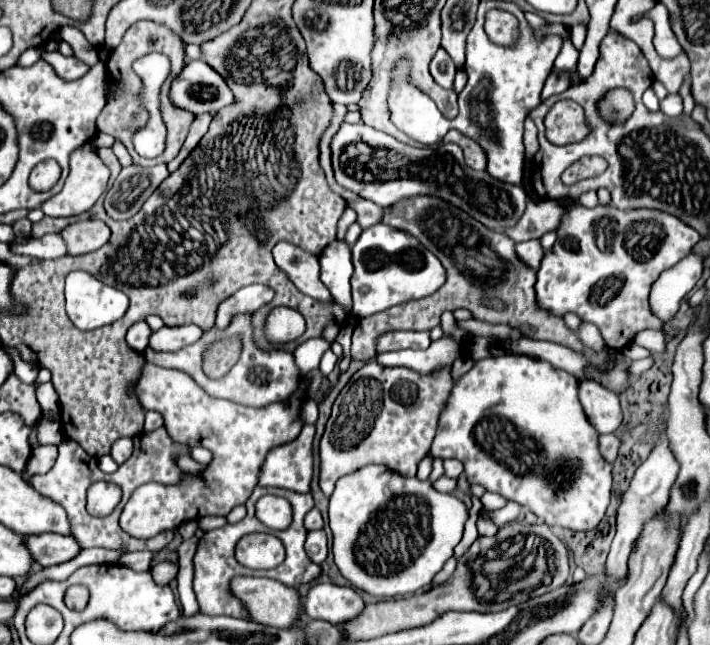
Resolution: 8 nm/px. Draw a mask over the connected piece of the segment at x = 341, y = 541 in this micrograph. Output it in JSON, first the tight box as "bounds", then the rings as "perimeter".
{"bounds":[329,465,469,599],"perimeter":[[[367,465],[355,473],[349,473],[349,475],[343,475],[337,485],[335,485],[335,491],[329,499],[329,527],[333,531],[333,555],[335,555],[335,565],[337,569],[341,571],[341,575],[357,589],[369,593],[369,595],[375,595],[379,599],[391,599],[391,597],[403,597],[403,595],[413,595],[421,589],[427,589],[433,581],[433,577],[441,571],[443,563],[453,555],[453,549],[455,545],[461,541],[463,537],[463,527],[465,527],[465,521],[469,517],[469,511],[467,507],[463,505],[463,501],[459,501],[455,495],[445,495],[445,493],[439,493],[435,489],[431,489],[431,481],[419,481],[417,477],[403,477],[383,465]]]}

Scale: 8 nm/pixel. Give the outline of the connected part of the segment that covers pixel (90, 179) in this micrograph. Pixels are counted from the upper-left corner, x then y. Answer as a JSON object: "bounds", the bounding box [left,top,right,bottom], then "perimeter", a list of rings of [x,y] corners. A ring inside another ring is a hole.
{"bounds":[43,141,109,217],"perimeter":[[[87,141],[87,143],[83,143],[81,147],[77,147],[71,153],[69,175],[63,189],[61,189],[61,195],[55,195],[55,197],[47,199],[43,213],[47,217],[73,217],[73,215],[81,215],[81,213],[89,211],[95,205],[95,201],[105,193],[107,181],[109,181],[109,169],[99,161],[93,143]]]}

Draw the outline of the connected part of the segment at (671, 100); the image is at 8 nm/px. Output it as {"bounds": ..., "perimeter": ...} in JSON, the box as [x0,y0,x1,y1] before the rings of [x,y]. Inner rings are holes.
{"bounds":[659,95,683,117],"perimeter":[[[667,95],[661,103],[659,103],[659,111],[667,117],[679,117],[683,111],[683,101],[681,95]]]}

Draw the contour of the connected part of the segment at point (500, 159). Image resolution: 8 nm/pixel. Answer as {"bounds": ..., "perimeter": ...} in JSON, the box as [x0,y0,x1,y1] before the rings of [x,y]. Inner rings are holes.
{"bounds":[451,1,563,183],"perimeter":[[[481,1],[477,21],[467,37],[467,61],[465,73],[469,81],[459,93],[459,115],[451,121],[451,127],[459,129],[465,137],[477,141],[487,155],[487,173],[505,183],[521,183],[523,175],[523,121],[531,109],[535,109],[541,99],[541,89],[545,79],[553,69],[553,61],[561,51],[563,39],[552,35],[541,41],[531,37],[531,29],[521,13],[521,9],[511,1]],[[489,9],[503,9],[519,19],[519,39],[515,45],[501,47],[489,41],[483,31],[485,13]]]}

